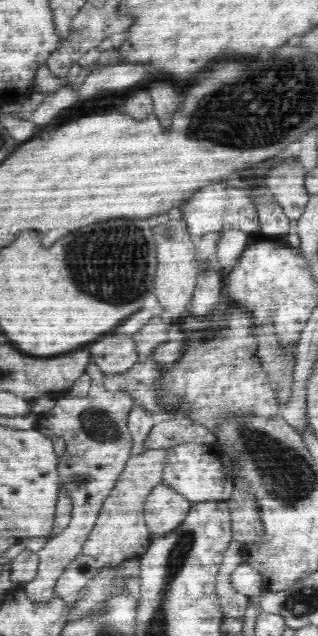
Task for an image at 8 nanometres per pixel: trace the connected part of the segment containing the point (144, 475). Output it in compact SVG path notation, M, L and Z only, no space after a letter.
M166 449L146 450L129 458L128 464L117 478L115 488L104 500L96 525L89 533L82 546L81 555L89 555L97 559L97 570L109 567L110 563L123 563L136 556L143 556L153 542L144 519L146 498L158 484L162 484L163 460Z

